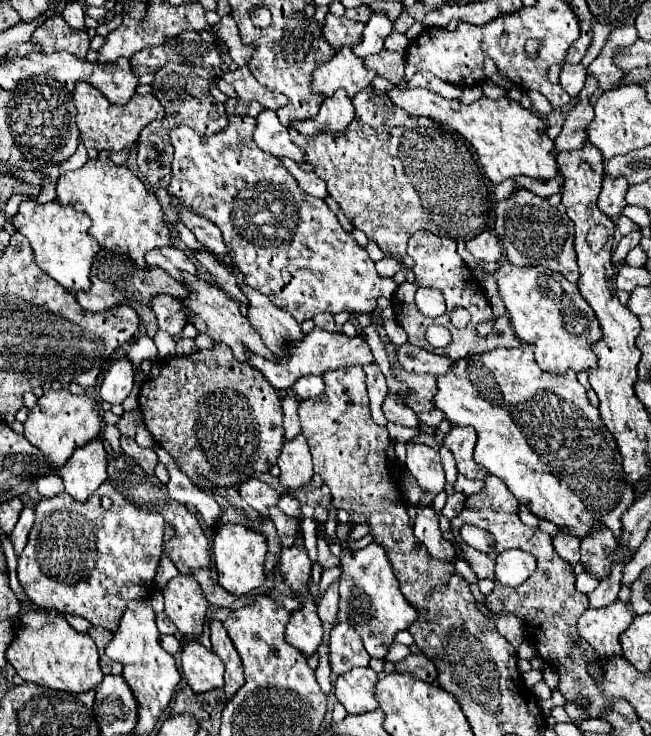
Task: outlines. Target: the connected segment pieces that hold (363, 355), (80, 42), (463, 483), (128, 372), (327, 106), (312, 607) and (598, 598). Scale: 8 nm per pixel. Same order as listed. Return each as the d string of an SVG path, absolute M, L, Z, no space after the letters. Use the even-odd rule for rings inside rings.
M314 328L300 342L290 342L290 346L288 346L288 358L282 358L280 364L268 362L266 358L262 358L258 354L248 354L248 358L250 358L250 364L256 370L260 370L264 374L264 378L276 390L292 388L292 384L298 378L306 376L306 374L322 376L328 370L340 370L344 366L366 366L366 364L374 362L370 346L366 344L366 340L362 336L346 336L342 332L326 332L326 330L320 330L320 328Z
M54 16L36 28L32 42L42 46L42 52L50 54L56 50L66 50L76 58L84 58L90 46L90 38L84 30L70 28L62 16Z
M458 474L458 480L456 480L456 484L454 484L454 490L470 496L470 494L478 492L482 486L484 486L482 480L468 480L464 474Z
M122 356L106 372L100 386L100 398L110 404L122 404L124 398L132 392L132 386L134 386L132 364L126 356Z
M338 90L334 98L322 102L316 118L308 118L306 122L290 122L290 128L298 130L304 136L316 136L328 130L340 132L354 120L354 104L346 96L344 90Z
M312 584L308 596L302 602L302 608L290 614L290 622L286 624L284 630L286 642L306 656L314 654L322 640L322 622L316 614L318 594L320 594L320 584Z
M614 564L612 572L606 580L602 580L598 584L598 588L594 592L588 594L588 602L590 608L602 608L602 606L610 606L614 600L618 600L618 590L620 590L620 574L622 574L624 564Z

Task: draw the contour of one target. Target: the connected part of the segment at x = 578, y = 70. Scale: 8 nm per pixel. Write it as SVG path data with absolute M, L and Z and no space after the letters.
M564 64L562 72L560 72L560 86L572 96L576 98L584 86L586 80L586 68L582 64Z

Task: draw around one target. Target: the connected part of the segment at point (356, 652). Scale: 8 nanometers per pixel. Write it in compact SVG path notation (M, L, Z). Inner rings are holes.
M340 622L330 632L330 668L332 674L340 676L352 670L354 666L368 666L370 656L362 646L362 638L358 632L350 628L346 622Z

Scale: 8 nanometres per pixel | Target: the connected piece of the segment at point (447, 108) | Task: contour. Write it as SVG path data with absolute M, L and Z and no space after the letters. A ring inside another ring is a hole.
M392 88L388 90L388 98L394 102L394 106L406 110L412 116L428 116L450 124L456 132L460 132L476 148L480 164L494 184L514 176L552 180L558 174L554 142L546 136L546 124L534 112L522 108L514 100L490 100L482 96L480 100L464 106L458 100L446 100L426 88Z

